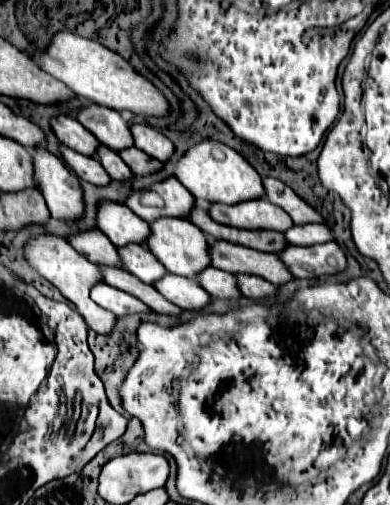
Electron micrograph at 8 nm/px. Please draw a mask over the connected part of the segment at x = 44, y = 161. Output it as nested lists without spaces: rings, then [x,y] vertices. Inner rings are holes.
[[[43,147],[29,149],[29,153],[33,155],[35,179],[39,181],[39,189],[47,201],[51,217],[77,223],[85,211],[83,189],[77,175],[69,173],[69,169]]]

